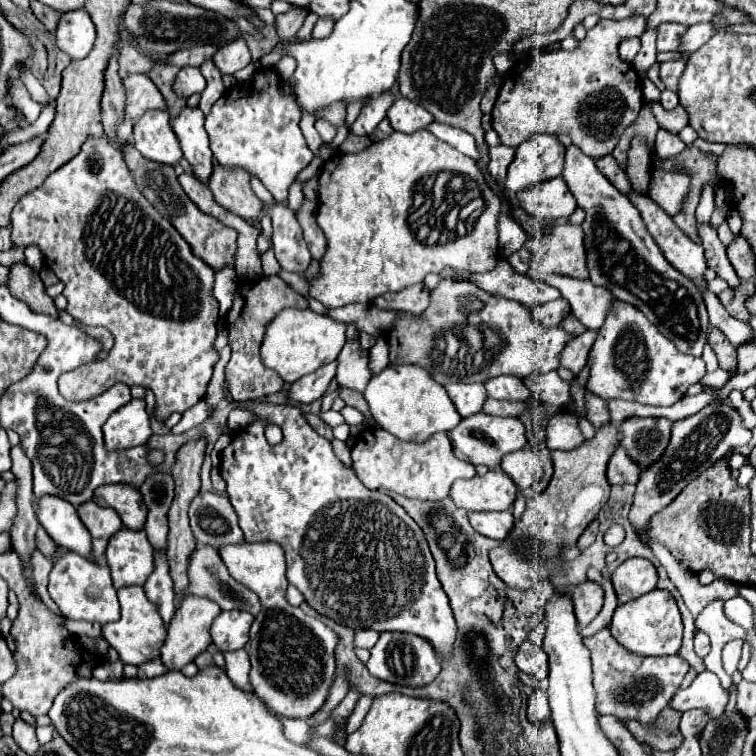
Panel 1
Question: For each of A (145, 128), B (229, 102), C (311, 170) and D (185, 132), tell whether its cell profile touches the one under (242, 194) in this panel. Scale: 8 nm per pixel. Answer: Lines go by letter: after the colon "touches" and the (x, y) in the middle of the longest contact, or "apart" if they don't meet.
A: apart
B: touches (232, 167)
C: apart
D: touches (211, 171)

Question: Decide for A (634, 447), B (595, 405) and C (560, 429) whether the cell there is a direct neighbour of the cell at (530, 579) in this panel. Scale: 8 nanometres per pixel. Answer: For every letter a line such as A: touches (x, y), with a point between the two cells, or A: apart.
A: touches (620, 436)
B: touches (602, 424)
C: touches (569, 448)

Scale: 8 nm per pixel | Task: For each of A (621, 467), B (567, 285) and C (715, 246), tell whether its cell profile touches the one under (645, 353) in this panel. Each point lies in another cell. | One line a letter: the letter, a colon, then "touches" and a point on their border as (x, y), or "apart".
A: apart
B: touches (607, 314)
C: apart

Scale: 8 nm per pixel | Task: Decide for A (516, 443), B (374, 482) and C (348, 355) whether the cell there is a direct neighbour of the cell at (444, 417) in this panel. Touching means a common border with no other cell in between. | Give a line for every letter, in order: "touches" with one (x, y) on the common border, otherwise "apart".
A: touches (455, 426)
B: touches (408, 441)
C: touches (367, 384)

